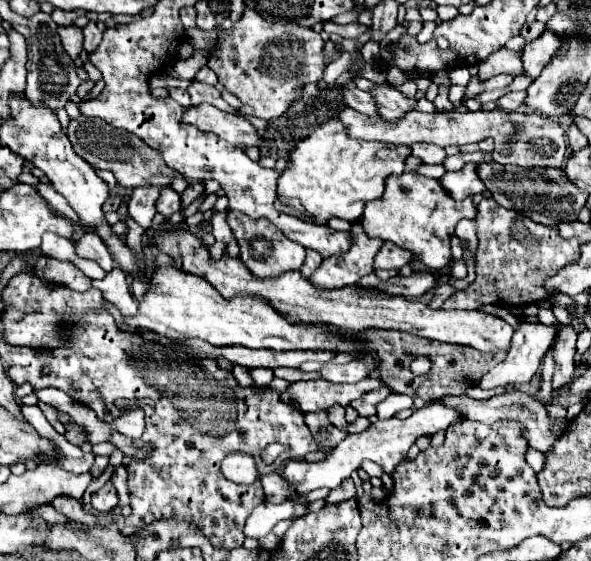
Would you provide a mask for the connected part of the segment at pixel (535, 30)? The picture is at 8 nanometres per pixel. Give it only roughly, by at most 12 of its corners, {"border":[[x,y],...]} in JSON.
{"border":[[531,22],[521,28],[521,36],[531,42],[545,31],[542,22]]}

